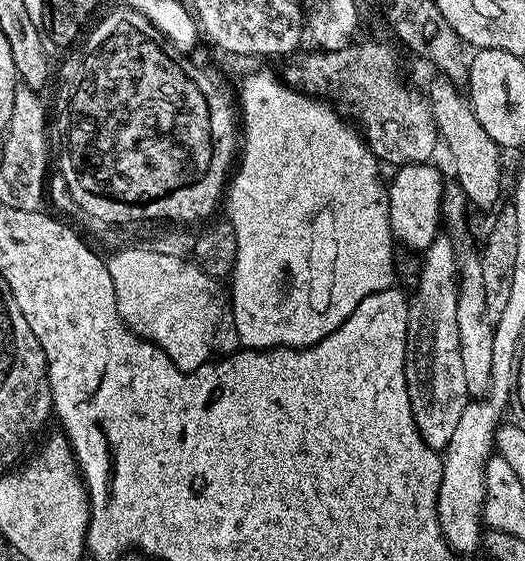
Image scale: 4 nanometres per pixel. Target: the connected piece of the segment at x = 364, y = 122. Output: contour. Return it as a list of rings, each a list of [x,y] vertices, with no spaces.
[[[385,43],[357,45],[301,55],[295,66],[287,70],[287,85],[312,96],[326,96],[344,115],[359,118],[357,126],[363,140],[380,163],[392,162],[395,168],[410,166],[412,162],[430,163],[434,159],[431,157],[435,154],[435,145],[438,147],[441,139],[428,99],[403,83],[399,62]]]

